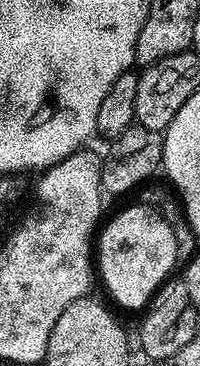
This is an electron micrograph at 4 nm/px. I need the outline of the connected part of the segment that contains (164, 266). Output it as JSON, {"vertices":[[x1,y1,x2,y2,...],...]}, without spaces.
{"vertices":[[134,204,125,210,120,210,112,219,103,223,98,234,98,278,104,281,108,294,120,306,128,310,143,311,152,301,153,294,164,285,166,279,173,273,172,266,177,265,176,241,174,232,170,232,170,224,158,211,150,206]]}

